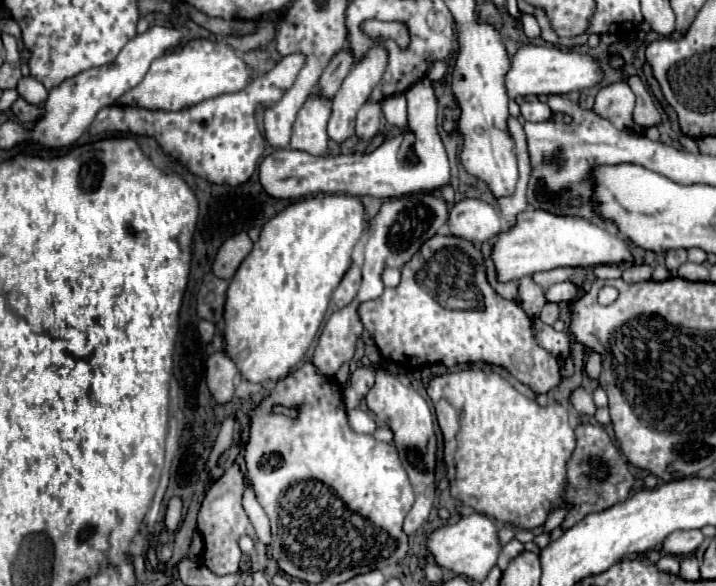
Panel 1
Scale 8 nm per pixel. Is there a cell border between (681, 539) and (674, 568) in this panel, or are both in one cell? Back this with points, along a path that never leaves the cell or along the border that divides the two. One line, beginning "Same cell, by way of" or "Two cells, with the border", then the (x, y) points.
Two cells, with the border (663, 553), (672, 554), (672, 556), (677, 556), (681, 558)

